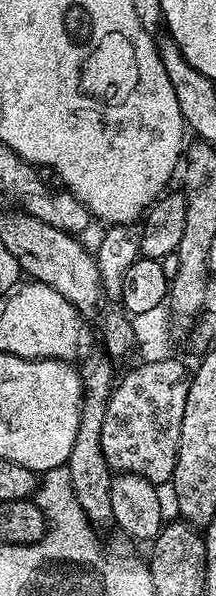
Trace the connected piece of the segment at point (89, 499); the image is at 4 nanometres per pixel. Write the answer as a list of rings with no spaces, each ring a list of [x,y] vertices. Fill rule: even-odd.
[[[106,354],[101,355],[90,356],[83,364],[80,364],[83,391],[82,413],[80,414],[80,426],[76,430],[76,442],[72,442],[72,454],[68,461],[70,485],[76,494],[76,502],[80,502],[84,514],[95,526],[106,523],[109,525],[114,519],[112,494],[110,493],[112,470],[100,446],[100,430],[104,426],[106,404],[110,401],[110,393],[116,383],[116,374],[114,376],[114,368],[110,365],[111,357]]]

